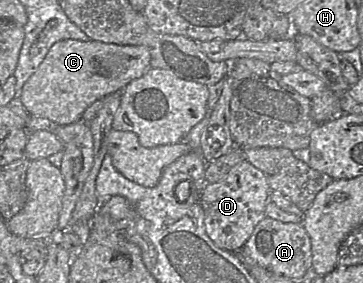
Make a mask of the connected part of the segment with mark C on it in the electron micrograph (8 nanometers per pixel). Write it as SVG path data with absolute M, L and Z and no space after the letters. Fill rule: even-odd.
M62 40L54 43L44 60L27 80L18 99L32 117L46 118L58 125L80 120L84 111L95 101L121 91L134 79L142 76L150 67L151 55L145 46L117 45L99 41Z

